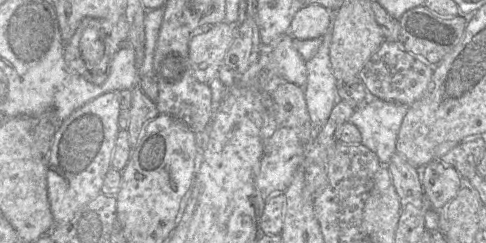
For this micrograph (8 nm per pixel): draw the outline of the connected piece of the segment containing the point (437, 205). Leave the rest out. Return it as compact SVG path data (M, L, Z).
M441 160L432 161L421 169L421 182L427 205L434 210L445 209L465 184L458 171Z

